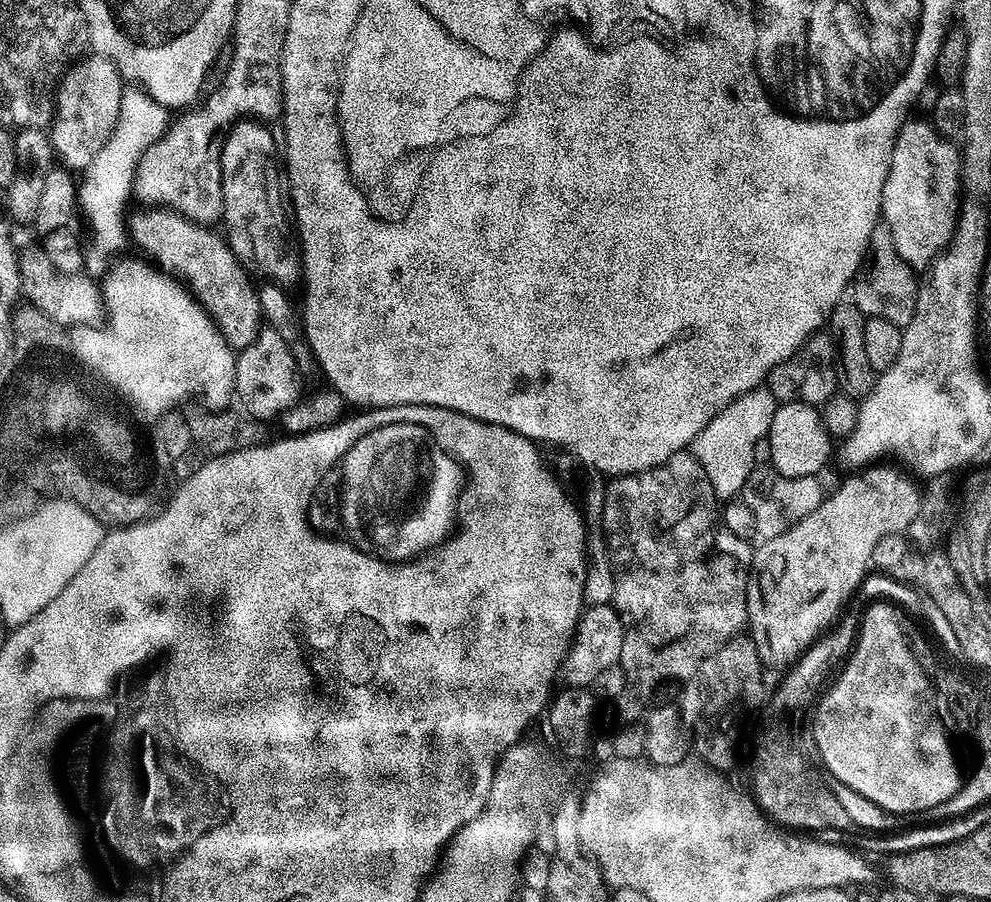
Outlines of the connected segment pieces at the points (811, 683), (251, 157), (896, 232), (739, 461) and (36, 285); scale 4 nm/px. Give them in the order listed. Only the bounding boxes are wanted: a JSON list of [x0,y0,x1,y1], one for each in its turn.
[[751,615,857,834],[220,120,302,286],[880,118,962,270],[690,386,778,502],[16,247,102,326]]

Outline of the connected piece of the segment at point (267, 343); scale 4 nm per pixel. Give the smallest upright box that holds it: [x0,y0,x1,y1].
[235,327,302,422]

